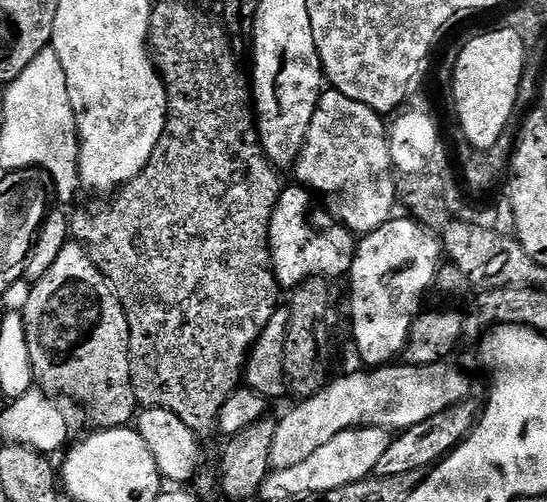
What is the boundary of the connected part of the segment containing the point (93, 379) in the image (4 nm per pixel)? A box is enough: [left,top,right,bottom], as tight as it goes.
[20,240,136,430]

